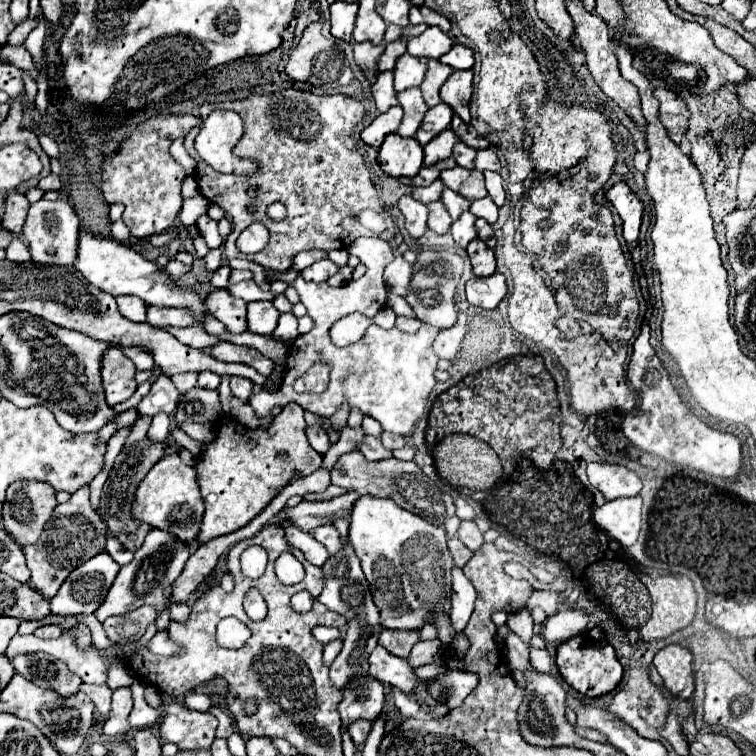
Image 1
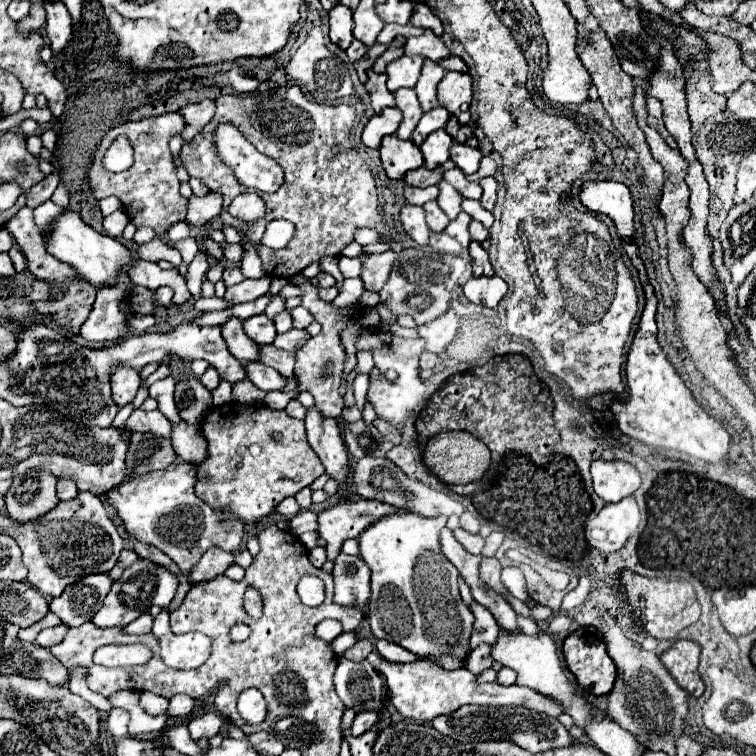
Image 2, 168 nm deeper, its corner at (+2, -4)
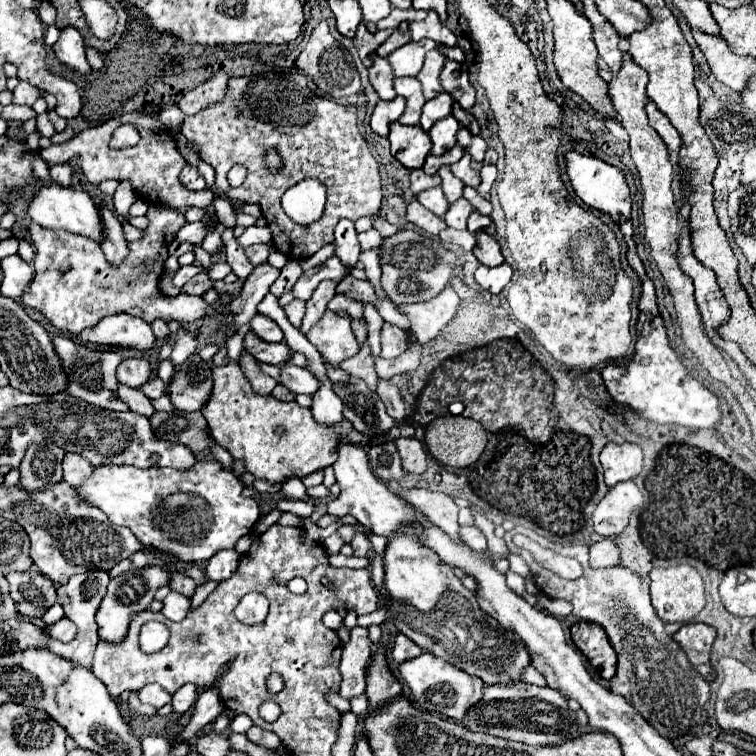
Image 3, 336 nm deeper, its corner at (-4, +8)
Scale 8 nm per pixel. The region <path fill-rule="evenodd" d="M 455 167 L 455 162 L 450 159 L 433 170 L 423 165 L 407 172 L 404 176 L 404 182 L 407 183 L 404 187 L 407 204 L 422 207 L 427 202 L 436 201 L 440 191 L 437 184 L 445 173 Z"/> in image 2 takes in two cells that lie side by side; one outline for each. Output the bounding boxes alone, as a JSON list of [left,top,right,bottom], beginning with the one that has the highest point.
[[404,159,456,188],[404,185,439,207]]

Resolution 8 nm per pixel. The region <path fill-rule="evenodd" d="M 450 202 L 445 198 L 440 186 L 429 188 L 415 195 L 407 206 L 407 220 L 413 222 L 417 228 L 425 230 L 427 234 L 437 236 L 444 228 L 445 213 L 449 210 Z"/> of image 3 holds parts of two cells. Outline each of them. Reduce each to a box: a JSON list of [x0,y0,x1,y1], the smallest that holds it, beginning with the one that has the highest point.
[[415,185,450,219],[407,196,446,236]]

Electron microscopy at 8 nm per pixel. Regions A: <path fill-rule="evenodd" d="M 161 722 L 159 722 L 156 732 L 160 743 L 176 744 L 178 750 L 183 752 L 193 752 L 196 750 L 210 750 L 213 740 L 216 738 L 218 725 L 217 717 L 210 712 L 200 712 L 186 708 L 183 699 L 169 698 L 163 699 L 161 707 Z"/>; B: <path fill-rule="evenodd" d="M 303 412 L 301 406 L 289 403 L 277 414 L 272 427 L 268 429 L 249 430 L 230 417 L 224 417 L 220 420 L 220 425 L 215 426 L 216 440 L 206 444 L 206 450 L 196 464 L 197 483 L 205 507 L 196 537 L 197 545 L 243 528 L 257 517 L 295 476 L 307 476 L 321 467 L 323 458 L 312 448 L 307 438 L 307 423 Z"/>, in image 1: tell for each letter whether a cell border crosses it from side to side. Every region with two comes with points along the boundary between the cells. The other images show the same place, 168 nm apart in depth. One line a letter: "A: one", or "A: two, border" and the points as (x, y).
A: one
B: one

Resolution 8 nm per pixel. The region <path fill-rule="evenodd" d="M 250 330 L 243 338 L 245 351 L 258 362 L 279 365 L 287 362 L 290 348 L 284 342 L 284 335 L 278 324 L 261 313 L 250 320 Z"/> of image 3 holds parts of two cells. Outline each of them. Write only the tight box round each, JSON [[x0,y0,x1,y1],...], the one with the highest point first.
[[250,313,284,343],[243,330,291,365]]

